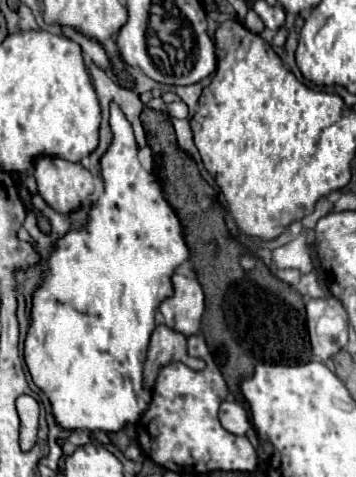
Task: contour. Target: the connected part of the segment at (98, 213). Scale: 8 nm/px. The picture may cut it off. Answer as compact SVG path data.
M111 104L109 124L113 130L113 142L101 158L105 192L89 210L87 226L77 232L67 232L65 238L55 244L55 254L47 260L49 270L41 274L41 286L32 294L33 322L25 338L25 362L33 382L47 394L55 422L69 432L119 432L127 424L135 424L147 410L151 394L143 388L143 356L155 328L155 310L165 298L173 296L173 270L189 258L181 224L163 198L155 176L143 170L137 158L139 148L131 124L115 104Z

